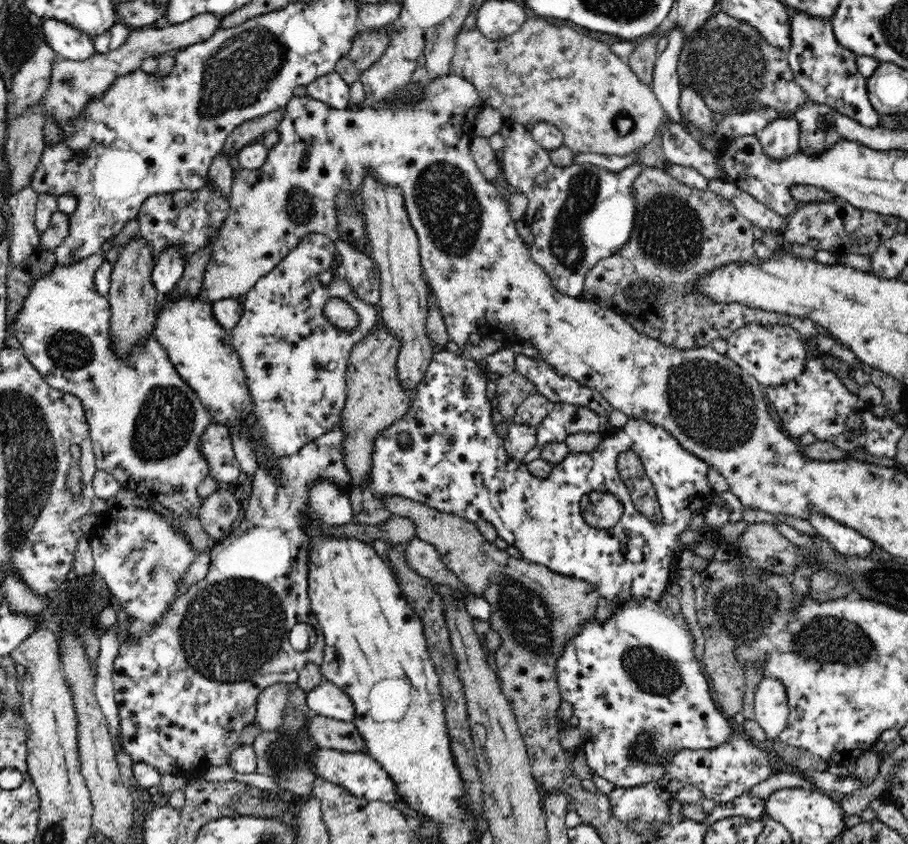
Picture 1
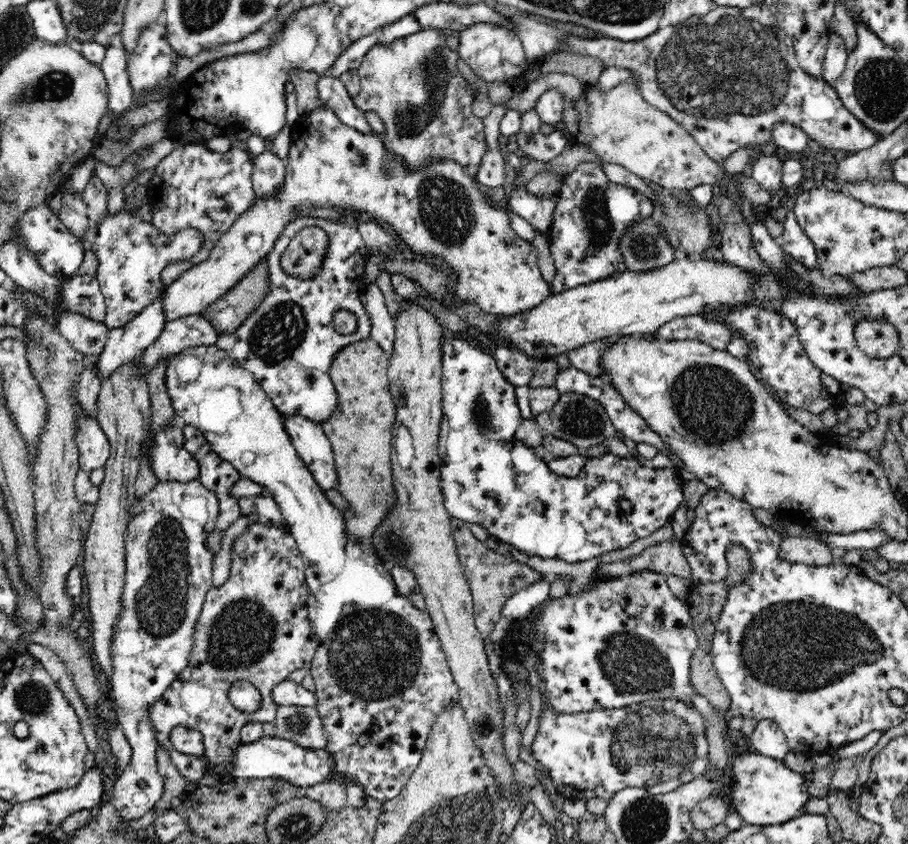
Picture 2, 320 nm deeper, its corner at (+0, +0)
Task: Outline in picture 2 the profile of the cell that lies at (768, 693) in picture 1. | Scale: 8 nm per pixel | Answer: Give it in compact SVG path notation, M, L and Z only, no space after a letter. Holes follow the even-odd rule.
M768 719L758 721L749 739L752 743L752 750L769 758L782 761L791 750L780 727Z

